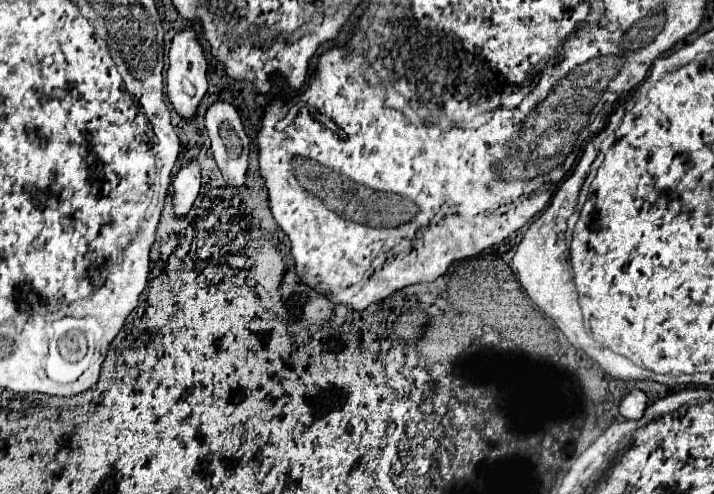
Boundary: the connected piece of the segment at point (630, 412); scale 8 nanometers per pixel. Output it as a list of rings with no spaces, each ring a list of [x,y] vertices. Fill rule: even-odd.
[[[632,390],[622,402],[620,402],[620,414],[628,420],[642,418],[646,410],[646,394],[642,390]]]

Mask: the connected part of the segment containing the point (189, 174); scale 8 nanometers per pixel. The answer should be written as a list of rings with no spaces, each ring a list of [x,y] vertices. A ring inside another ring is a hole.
[[[190,162],[186,168],[180,168],[172,180],[174,216],[184,218],[190,212],[198,194],[200,194],[200,164]]]

